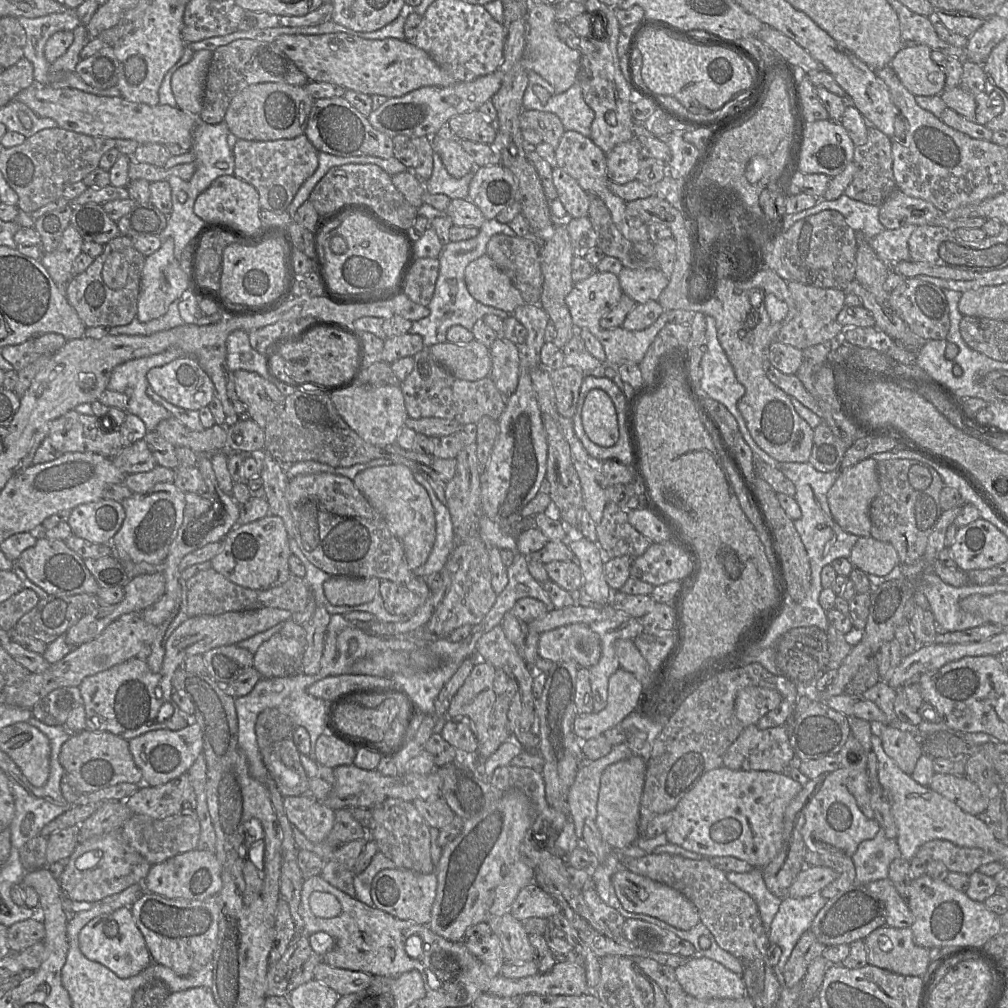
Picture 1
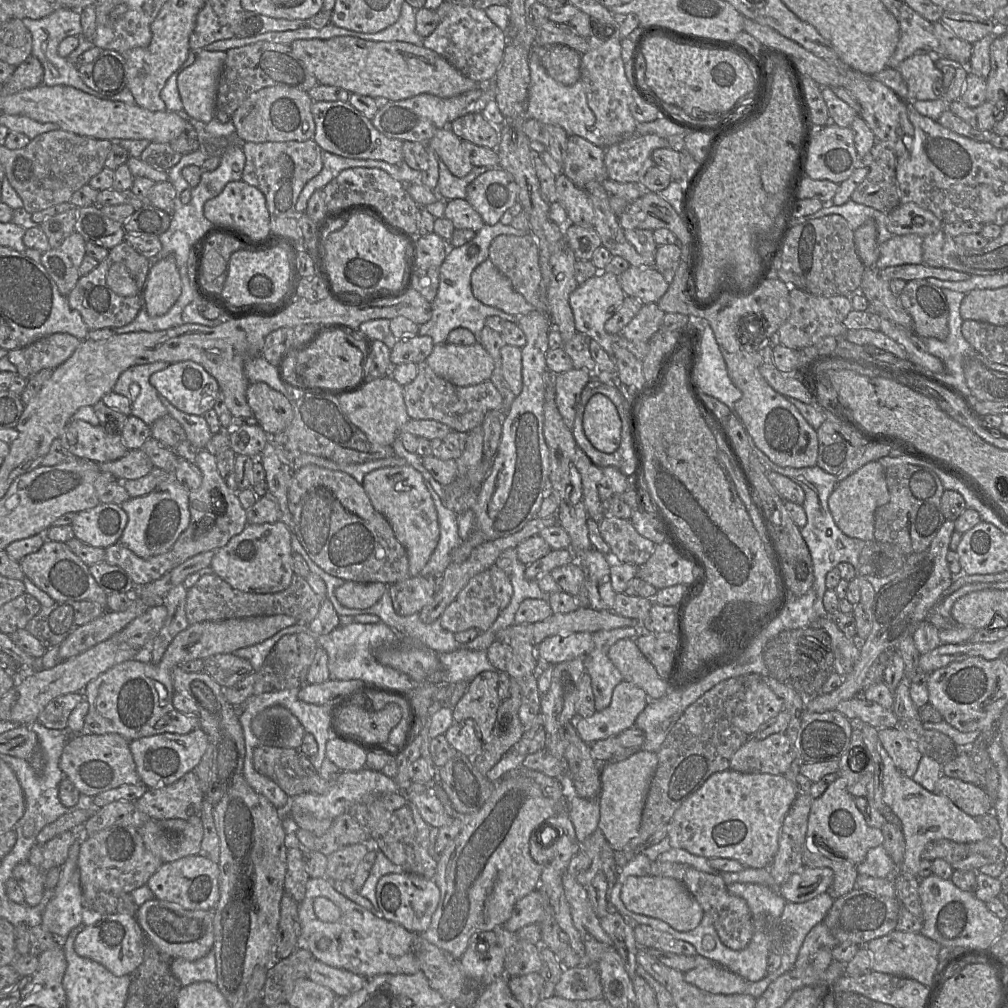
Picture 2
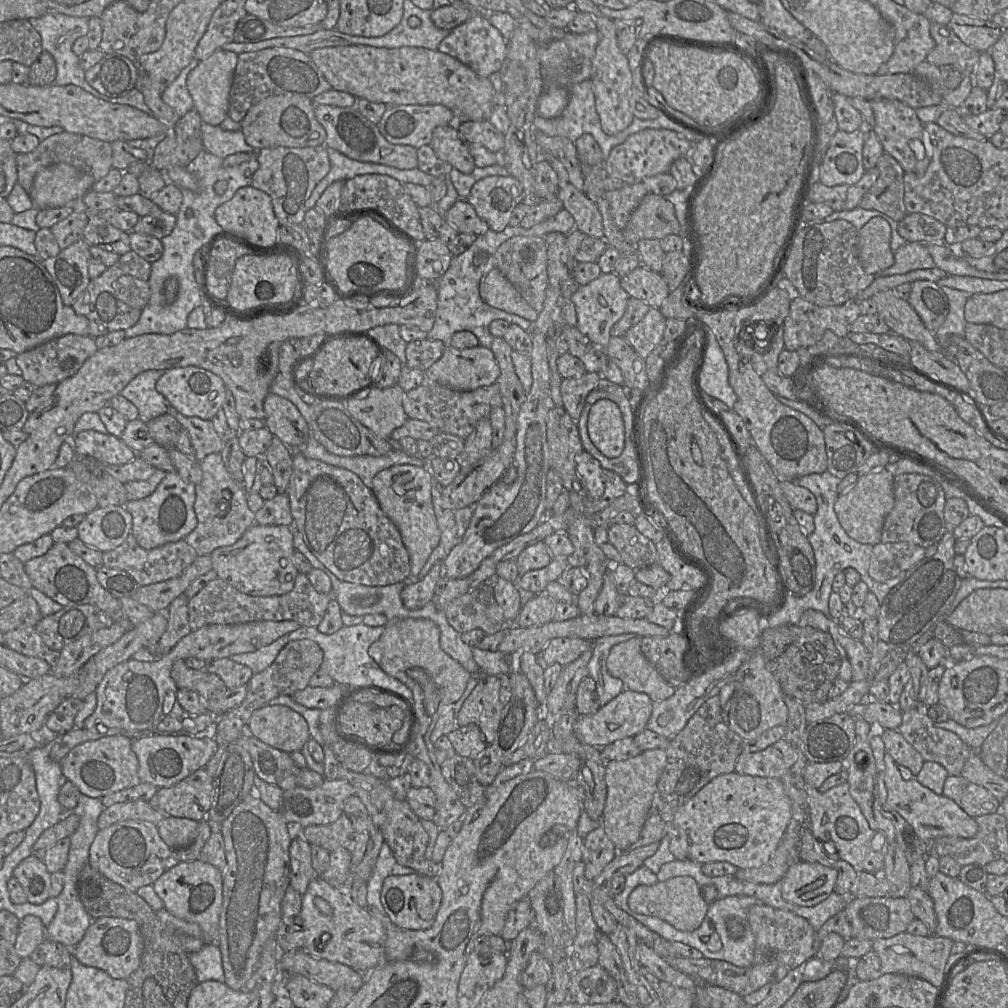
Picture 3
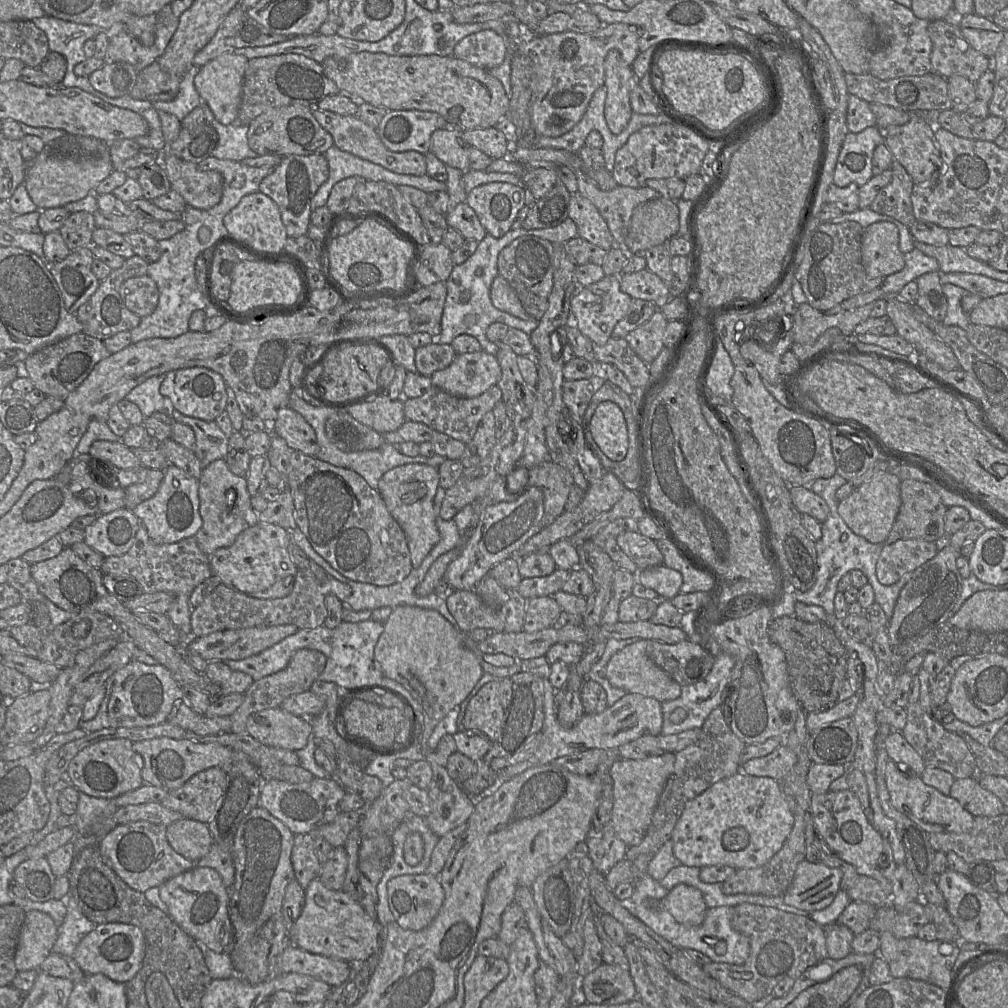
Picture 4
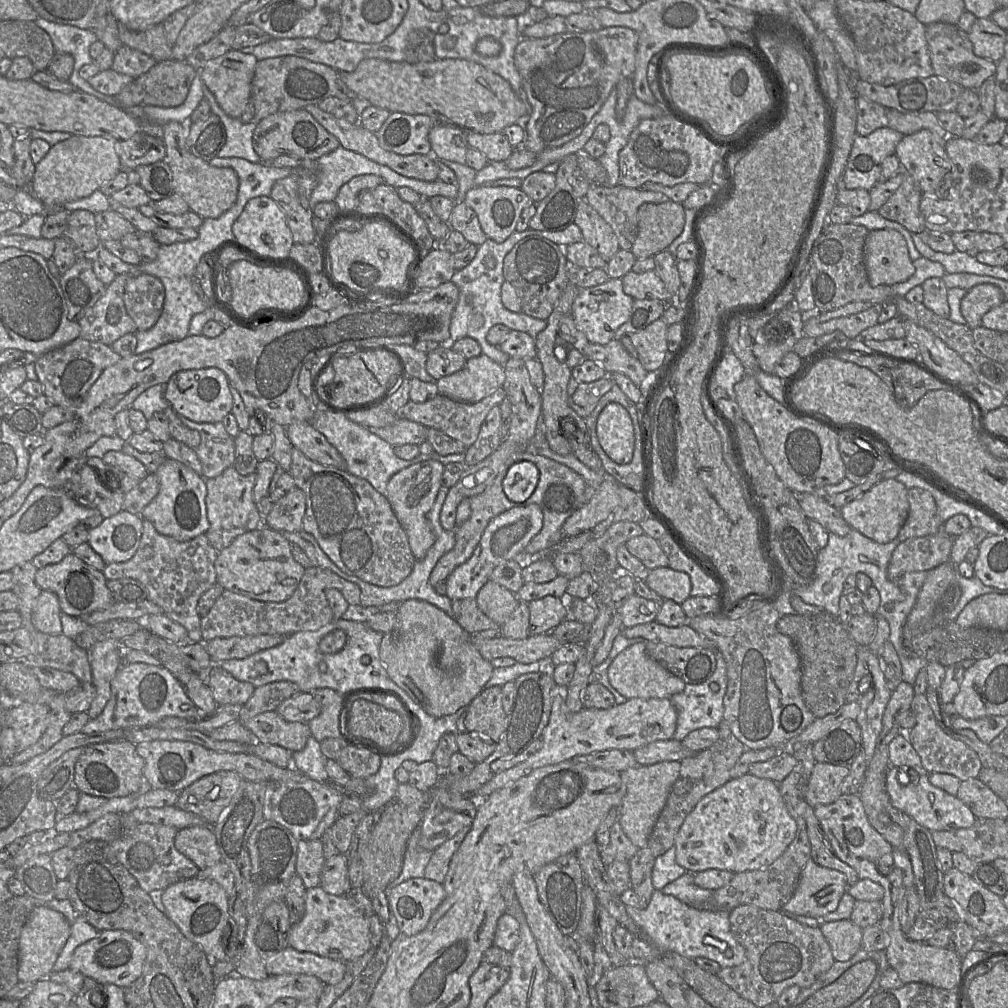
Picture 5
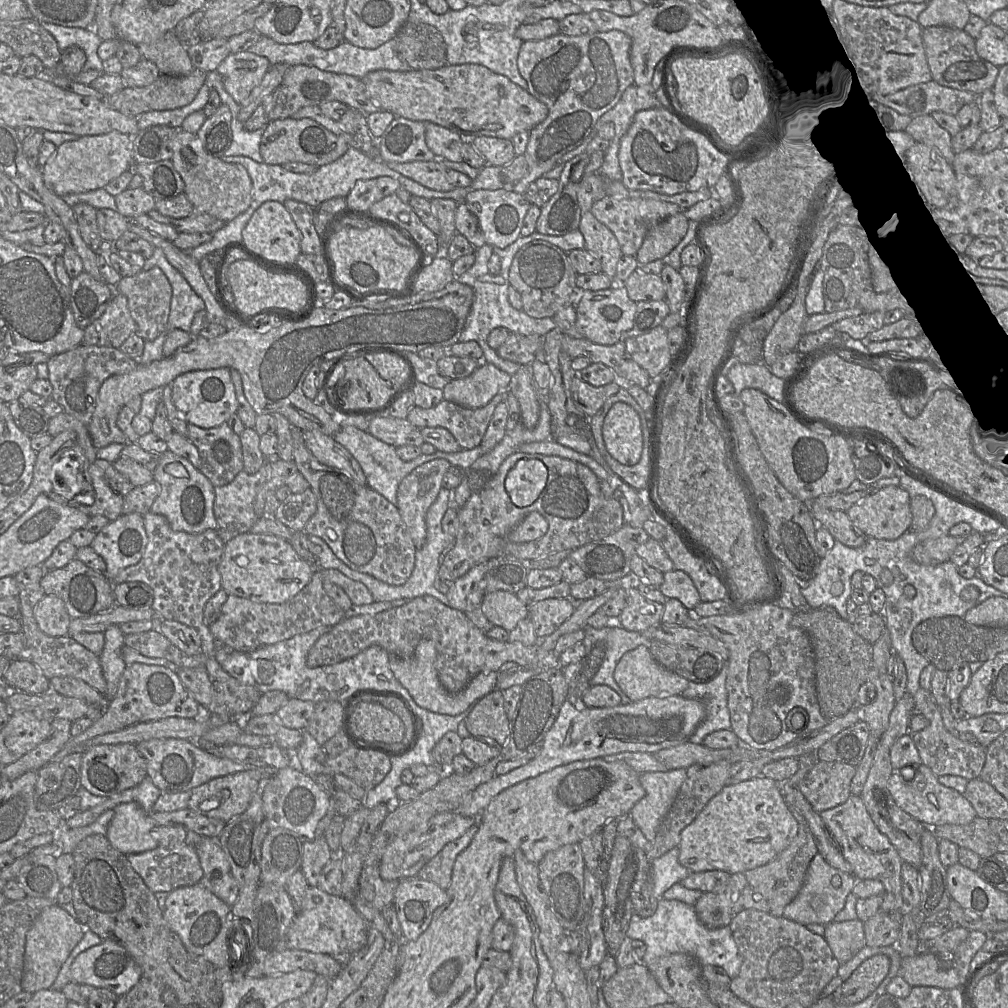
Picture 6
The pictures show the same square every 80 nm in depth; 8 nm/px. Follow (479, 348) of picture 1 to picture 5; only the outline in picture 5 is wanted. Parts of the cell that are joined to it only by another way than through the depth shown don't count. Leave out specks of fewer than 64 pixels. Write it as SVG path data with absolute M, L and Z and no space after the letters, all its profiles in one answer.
M481 354L467 359L461 370L436 380L436 385L439 394L472 404L502 388L504 382L504 366Z

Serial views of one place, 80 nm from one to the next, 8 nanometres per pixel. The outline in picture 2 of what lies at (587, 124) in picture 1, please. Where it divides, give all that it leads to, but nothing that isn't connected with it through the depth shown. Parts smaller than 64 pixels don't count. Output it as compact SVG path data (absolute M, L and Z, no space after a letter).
M534 51L529 54L530 84L527 96L526 119L535 119L542 123L562 127L568 136L580 136L594 145L604 147L604 140L598 136L595 127L596 117L587 103L583 82L577 81L572 86L555 81L543 67L540 56Z

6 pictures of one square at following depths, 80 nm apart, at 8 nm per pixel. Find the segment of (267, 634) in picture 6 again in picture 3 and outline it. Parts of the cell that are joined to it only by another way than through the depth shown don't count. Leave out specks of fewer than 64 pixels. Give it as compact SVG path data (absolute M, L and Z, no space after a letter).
M300 572L290 592L264 597L244 594L217 577L188 599L189 627L191 631L196 631L210 624L235 625L254 621L294 621L302 627L317 627L326 613L329 601L333 599L332 589L328 594L317 592L307 574Z

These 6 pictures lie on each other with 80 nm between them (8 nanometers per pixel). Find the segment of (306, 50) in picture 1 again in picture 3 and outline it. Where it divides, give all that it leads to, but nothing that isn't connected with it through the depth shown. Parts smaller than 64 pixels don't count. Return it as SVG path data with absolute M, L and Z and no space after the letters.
M348 45L318 48L308 55L332 89L347 92L355 98L363 98L370 102L387 106L443 105L449 108L461 122L488 120L498 103L498 93L489 78L478 75L458 59L438 50L409 46L384 48Z

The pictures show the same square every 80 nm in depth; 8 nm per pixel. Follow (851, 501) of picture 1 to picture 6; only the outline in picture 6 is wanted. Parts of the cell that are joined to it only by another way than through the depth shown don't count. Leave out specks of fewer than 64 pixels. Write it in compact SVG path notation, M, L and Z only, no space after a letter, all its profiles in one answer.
M886 486L854 504L846 514L867 537L893 541L910 529L909 493L900 486Z

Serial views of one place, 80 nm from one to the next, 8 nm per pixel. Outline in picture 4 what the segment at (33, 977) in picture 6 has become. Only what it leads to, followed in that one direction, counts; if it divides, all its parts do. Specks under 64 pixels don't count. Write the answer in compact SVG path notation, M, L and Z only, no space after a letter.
M34 910L26 913L15 954L15 966L20 971L38 970L50 955L57 940L58 926L53 918Z

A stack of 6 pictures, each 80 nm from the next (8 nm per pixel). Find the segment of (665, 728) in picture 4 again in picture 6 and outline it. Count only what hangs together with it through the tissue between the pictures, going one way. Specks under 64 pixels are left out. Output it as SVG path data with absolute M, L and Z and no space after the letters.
M725 662L715 678L706 683L689 681L688 687L681 693L684 698L702 701L706 709L705 718L689 738L690 742L702 744L708 734L717 730L731 729L726 689L727 674L728 663Z

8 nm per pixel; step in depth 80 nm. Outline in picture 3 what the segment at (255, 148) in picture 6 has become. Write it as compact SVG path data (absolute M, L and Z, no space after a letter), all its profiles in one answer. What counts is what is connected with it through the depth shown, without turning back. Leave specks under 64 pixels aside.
M201 121L201 138L204 150L222 159L240 152L253 153L255 151L246 143L241 129L227 131L219 125L213 126Z

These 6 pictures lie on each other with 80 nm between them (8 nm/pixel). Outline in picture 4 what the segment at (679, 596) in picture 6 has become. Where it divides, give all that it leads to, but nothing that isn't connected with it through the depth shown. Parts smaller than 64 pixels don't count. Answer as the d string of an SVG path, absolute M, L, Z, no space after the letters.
M662 564L640 570L636 579L656 591L662 599L671 600L680 593L683 577L679 571Z

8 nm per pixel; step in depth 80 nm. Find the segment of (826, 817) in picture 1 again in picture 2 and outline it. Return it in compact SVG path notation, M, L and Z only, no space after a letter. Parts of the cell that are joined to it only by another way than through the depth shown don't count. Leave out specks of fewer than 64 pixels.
M839 776L821 796L813 799L808 816L806 843L809 849L814 851L812 842L815 845L815 851L816 849L821 851L822 843L826 843L834 849L833 854L836 853L839 857L858 865L865 860L870 849L883 845L884 837L881 829L870 827L866 823L853 796L847 791L845 778Z

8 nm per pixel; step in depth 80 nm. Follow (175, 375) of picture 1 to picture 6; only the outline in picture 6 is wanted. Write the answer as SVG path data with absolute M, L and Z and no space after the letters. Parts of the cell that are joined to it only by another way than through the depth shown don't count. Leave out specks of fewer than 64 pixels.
M230 369L191 371L177 376L170 384L172 402L184 420L200 428L214 428L236 414L238 402Z

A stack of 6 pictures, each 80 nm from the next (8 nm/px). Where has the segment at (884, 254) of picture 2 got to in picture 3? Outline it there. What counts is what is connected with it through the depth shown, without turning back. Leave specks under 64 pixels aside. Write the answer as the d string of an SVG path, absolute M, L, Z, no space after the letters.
M916 241L906 242L893 252L895 259L893 265L874 275L877 277L890 276L935 267L934 260L929 254L926 245Z

